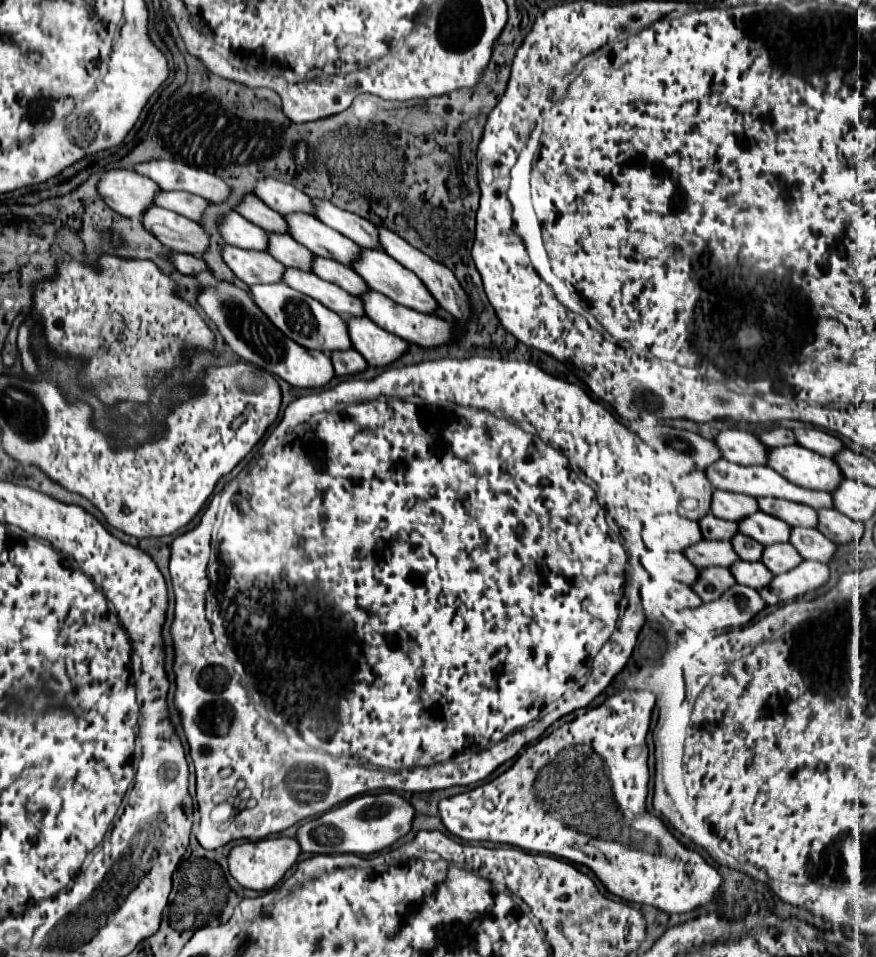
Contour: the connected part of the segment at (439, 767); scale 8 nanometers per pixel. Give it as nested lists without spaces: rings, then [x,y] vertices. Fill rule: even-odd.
[[[446,357],[446,359],[424,361],[424,363],[410,365],[410,367],[400,367],[400,369],[390,367],[382,375],[378,375],[376,379],[370,379],[370,381],[348,379],[348,381],[332,387],[332,389],[324,389],[324,391],[316,391],[316,393],[298,397],[298,399],[294,399],[286,407],[282,421],[274,427],[274,431],[270,433],[268,439],[270,441],[266,441],[266,445],[260,449],[258,457],[234,481],[226,483],[226,487],[222,489],[222,493],[213,496],[203,512],[200,523],[192,531],[188,531],[184,535],[178,535],[172,541],[170,575],[172,575],[174,597],[176,597],[176,611],[174,611],[174,623],[172,623],[172,639],[174,639],[174,647],[176,647],[176,663],[174,663],[174,671],[176,671],[176,697],[174,697],[174,703],[180,709],[182,725],[184,725],[184,735],[188,739],[190,755],[192,755],[192,761],[196,765],[196,793],[198,793],[198,807],[200,807],[200,817],[202,817],[200,819],[200,831],[196,833],[196,839],[200,841],[200,845],[204,849],[218,849],[218,847],[234,841],[234,839],[260,841],[260,839],[264,839],[264,837],[268,837],[272,833],[280,833],[280,831],[296,825],[302,819],[320,815],[320,813],[332,809],[334,805],[338,805],[342,801],[348,801],[354,795],[360,795],[360,793],[366,793],[366,791],[390,789],[390,791],[412,791],[414,793],[414,791],[446,789],[446,787],[452,787],[452,785],[474,785],[476,781],[486,779],[502,763],[506,763],[508,759],[512,759],[524,745],[528,745],[530,741],[538,739],[554,721],[558,721],[560,717],[564,717],[564,715],[568,715],[568,713],[572,713],[576,709],[588,707],[610,685],[612,677],[624,667],[622,663],[620,665],[614,665],[614,663],[610,663],[610,665],[598,665],[598,661],[602,657],[606,657],[606,659],[630,659],[632,649],[636,645],[636,637],[638,637],[642,625],[645,624],[644,611],[638,593],[630,593],[626,613],[620,619],[620,601],[624,597],[624,567],[626,567],[628,557],[626,557],[626,551],[624,551],[622,543],[618,541],[618,536],[608,527],[606,517],[604,517],[604,509],[600,507],[598,501],[606,503],[608,513],[614,517],[616,525],[620,527],[620,533],[622,533],[622,537],[626,541],[628,553],[634,555],[632,559],[640,559],[640,555],[646,551],[646,545],[644,545],[644,541],[640,537],[634,537],[634,533],[638,533],[638,529],[640,529],[640,527],[634,527],[634,525],[638,525],[640,515],[644,515],[644,513],[646,515],[658,515],[658,513],[664,511],[658,505],[664,501],[664,487],[666,487],[664,483],[668,481],[668,477],[666,477],[666,469],[658,463],[656,451],[652,447],[648,447],[636,433],[628,431],[620,421],[616,421],[616,417],[602,403],[590,399],[590,395],[582,387],[566,383],[562,379],[556,379],[556,377],[544,373],[542,369],[538,369],[532,363],[506,361],[506,359],[490,359],[490,357],[470,357],[470,359],[448,359]],[[524,425],[530,425],[534,431],[532,433],[524,431],[522,429]],[[572,461],[574,461],[574,465],[578,465],[578,469],[588,469],[588,471],[592,469],[592,473],[590,473],[592,477],[586,477],[588,485],[572,469]],[[212,537],[220,537],[218,553],[221,562],[227,569],[222,571],[224,577],[216,577],[216,581],[210,581],[210,585],[208,585],[206,565],[208,565],[208,559],[210,559],[212,552]],[[208,587],[210,587],[210,593],[212,593],[212,599],[210,599],[210,603],[212,603],[210,621],[204,615]],[[300,723],[308,725],[308,729],[300,731]],[[230,809],[243,810],[237,811],[234,816],[230,817]]]

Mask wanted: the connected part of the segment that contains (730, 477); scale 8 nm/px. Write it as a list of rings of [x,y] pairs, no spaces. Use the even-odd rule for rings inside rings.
[[[726,459],[716,461],[714,465],[710,465],[706,469],[706,475],[710,479],[710,483],[720,489],[720,491],[732,491],[732,493],[744,493],[750,497],[778,497],[778,499],[788,499],[794,503],[802,503],[802,505],[810,505],[814,509],[824,509],[824,507],[834,507],[832,505],[832,495],[824,493],[824,491],[812,491],[812,489],[804,489],[798,487],[794,483],[790,483],[788,479],[784,479],[782,475],[778,475],[772,467],[764,467],[764,465],[754,465],[754,467],[744,467],[744,465],[736,465],[730,463]]]

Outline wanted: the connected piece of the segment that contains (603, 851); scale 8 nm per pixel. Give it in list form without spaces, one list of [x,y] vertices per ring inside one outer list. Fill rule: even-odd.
[[[622,691],[606,699],[600,707],[578,715],[574,721],[564,723],[560,729],[554,729],[536,745],[528,745],[520,755],[522,759],[516,759],[514,767],[510,767],[500,777],[472,791],[442,799],[440,817],[444,827],[464,841],[506,843],[524,851],[556,855],[572,863],[586,865],[612,895],[632,903],[652,905],[666,913],[686,913],[706,905],[716,897],[716,891],[722,885],[722,877],[702,859],[702,855],[678,843],[666,825],[646,811],[650,779],[646,735],[650,729],[652,711],[654,695],[646,691]]]

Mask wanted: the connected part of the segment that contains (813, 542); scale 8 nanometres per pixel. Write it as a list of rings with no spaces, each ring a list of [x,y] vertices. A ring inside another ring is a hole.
[[[794,527],[790,543],[798,549],[798,553],[804,559],[830,563],[834,557],[838,545],[832,543],[828,537],[824,537],[818,529],[806,529],[806,527]]]

